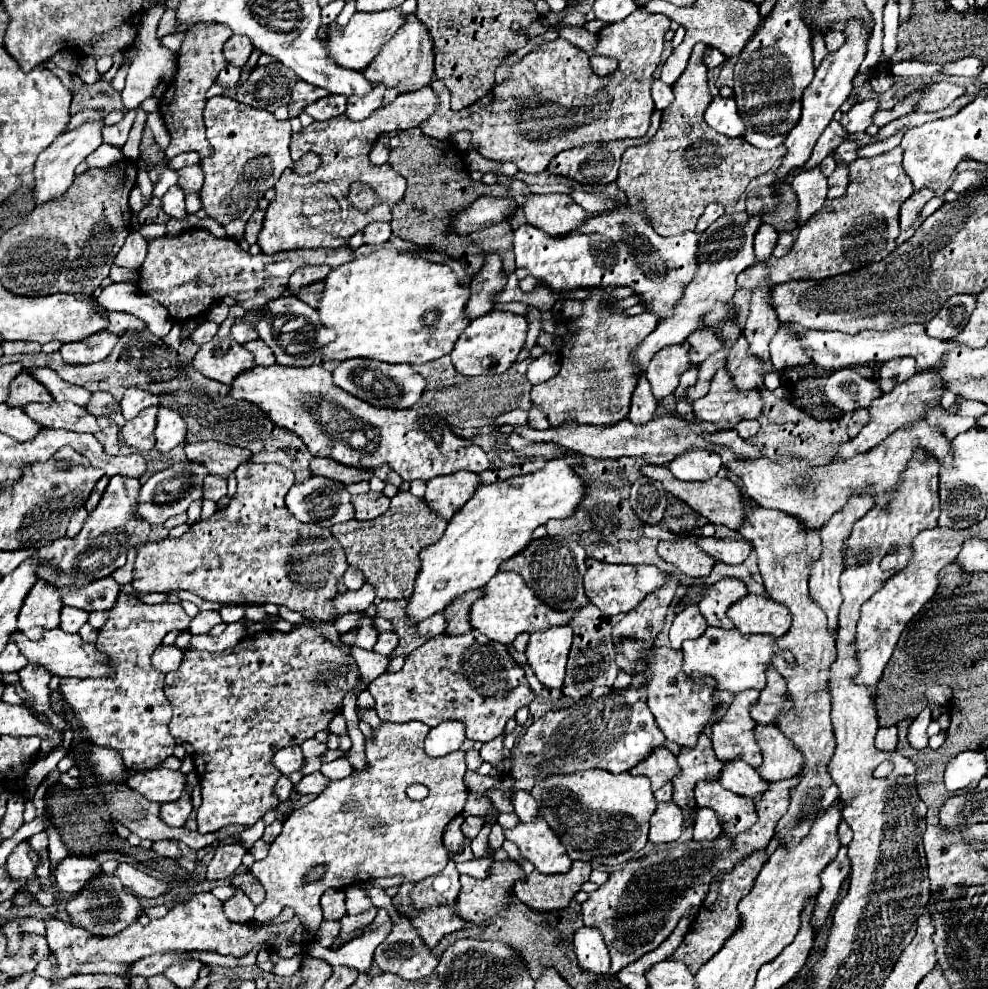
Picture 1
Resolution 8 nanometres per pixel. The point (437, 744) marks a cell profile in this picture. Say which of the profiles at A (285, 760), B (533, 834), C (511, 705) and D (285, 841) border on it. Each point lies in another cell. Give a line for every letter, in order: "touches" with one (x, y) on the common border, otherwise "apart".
A: apart
B: apart
C: touches (453, 720)
D: touches (433, 756)

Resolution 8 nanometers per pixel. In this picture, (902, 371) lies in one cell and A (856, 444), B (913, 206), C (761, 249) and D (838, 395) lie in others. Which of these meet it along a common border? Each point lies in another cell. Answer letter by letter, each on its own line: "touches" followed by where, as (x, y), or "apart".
A: touches (901, 382)
B: apart
C: apart
D: touches (880, 386)

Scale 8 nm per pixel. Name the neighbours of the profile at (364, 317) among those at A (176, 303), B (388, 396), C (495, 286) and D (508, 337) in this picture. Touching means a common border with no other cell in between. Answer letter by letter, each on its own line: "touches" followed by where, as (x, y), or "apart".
A: touches (341, 264)
B: touches (362, 357)
C: touches (467, 302)
D: touches (459, 336)

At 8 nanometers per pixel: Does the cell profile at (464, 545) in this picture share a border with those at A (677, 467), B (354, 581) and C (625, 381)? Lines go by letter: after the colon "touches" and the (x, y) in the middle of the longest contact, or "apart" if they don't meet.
A: apart
B: apart
C: apart

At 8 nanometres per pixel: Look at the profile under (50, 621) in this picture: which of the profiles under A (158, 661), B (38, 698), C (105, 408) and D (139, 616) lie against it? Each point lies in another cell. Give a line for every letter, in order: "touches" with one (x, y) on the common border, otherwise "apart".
A: apart
B: apart
C: apart
D: apart

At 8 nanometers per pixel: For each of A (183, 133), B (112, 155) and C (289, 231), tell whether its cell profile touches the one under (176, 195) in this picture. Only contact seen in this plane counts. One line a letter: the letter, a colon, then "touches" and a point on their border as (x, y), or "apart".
A: apart
B: apart
C: apart

